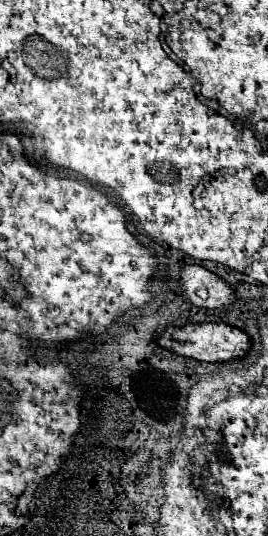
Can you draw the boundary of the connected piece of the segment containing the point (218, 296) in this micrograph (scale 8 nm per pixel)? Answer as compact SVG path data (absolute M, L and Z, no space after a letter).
M200 264L184 266L182 288L186 298L198 308L226 308L236 302L236 292L218 274L206 270Z

